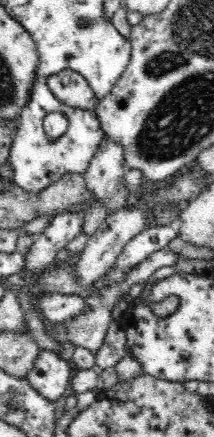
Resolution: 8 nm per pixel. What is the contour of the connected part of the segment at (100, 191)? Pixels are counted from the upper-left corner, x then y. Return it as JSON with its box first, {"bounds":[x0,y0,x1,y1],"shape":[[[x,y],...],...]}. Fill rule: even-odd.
{"bounds":[83,139,132,213],"shape":[[[102,139],[83,179],[87,188],[91,188],[95,197],[99,197],[99,201],[107,205],[111,213],[128,207],[132,199],[123,172],[125,166],[121,145]]]}

